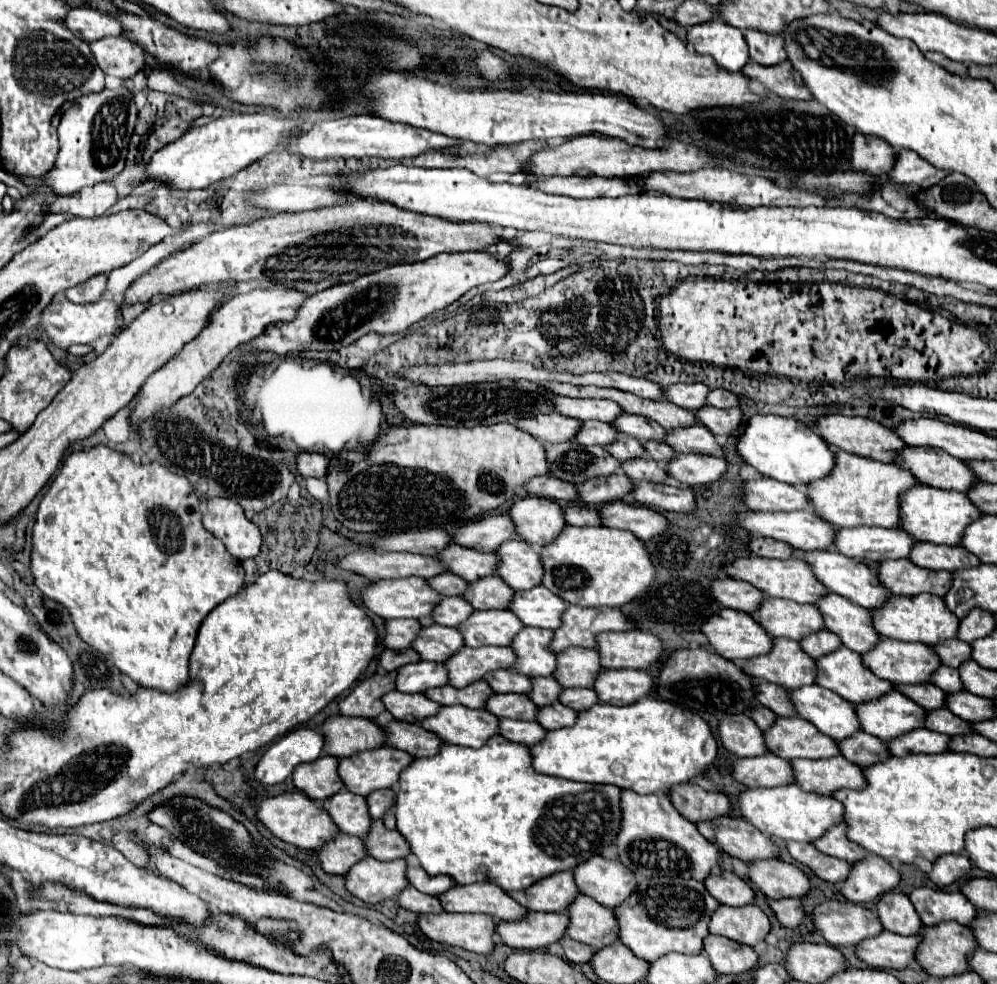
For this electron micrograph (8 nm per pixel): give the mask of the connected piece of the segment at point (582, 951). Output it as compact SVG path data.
M563 936L563 938L559 940L559 944L561 944L563 950L565 950L565 958L567 958L569 962L573 962L573 964L589 962L591 956L593 956L593 952L595 952L591 946L581 944L581 942L577 942L577 940L569 938L569 936Z

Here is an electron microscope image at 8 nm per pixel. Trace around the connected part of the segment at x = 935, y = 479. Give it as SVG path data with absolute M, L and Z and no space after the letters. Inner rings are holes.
M901 448L897 450L893 464L901 466L903 470L911 470L919 484L931 488L967 492L977 482L975 474L963 460L957 460L937 448Z

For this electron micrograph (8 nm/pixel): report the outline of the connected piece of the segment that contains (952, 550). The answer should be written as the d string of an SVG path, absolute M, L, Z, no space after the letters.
M929 542L915 544L907 558L921 568L947 570L947 572L981 564L973 554L965 554L961 546L937 546Z

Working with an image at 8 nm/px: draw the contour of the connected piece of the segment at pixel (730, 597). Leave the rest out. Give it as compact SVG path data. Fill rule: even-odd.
M733 578L713 580L711 590L713 590L713 598L717 598L717 602L723 608L741 610L747 614L757 610L757 606L763 600L763 594L759 590L755 590L751 584L741 582L741 580L733 580Z

